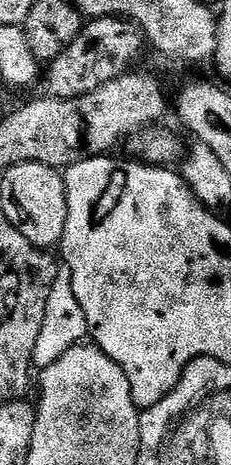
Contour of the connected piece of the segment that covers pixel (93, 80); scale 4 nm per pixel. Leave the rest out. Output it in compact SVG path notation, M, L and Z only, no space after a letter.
M123 16L95 17L87 20L78 38L56 60L45 66L44 76L40 81L43 89L41 92L47 97L55 97L58 100L76 99L78 96L86 95L108 83L109 80L131 72L135 68L134 60L141 55L142 48L147 48L147 45L148 41L143 29L135 21L129 21Z

